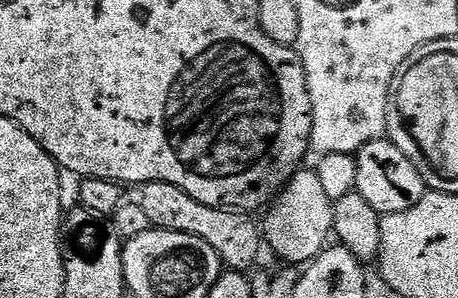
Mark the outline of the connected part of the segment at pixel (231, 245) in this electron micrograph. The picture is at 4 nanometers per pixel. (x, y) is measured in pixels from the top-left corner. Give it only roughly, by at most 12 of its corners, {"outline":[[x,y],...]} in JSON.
{"outline":[[167,181],[140,184],[150,224],[191,233],[229,269],[249,269],[263,231]]}

